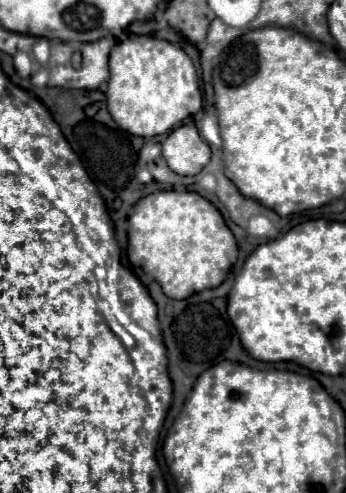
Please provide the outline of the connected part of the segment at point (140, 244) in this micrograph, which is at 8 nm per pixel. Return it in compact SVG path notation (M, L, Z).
M152 192L134 206L128 224L128 260L152 276L174 300L220 286L238 258L236 240L222 214L196 192Z

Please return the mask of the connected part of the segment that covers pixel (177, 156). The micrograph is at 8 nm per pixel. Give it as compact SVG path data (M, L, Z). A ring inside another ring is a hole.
M184 124L162 142L162 156L172 172L194 176L210 162L210 146L200 138L194 124Z

